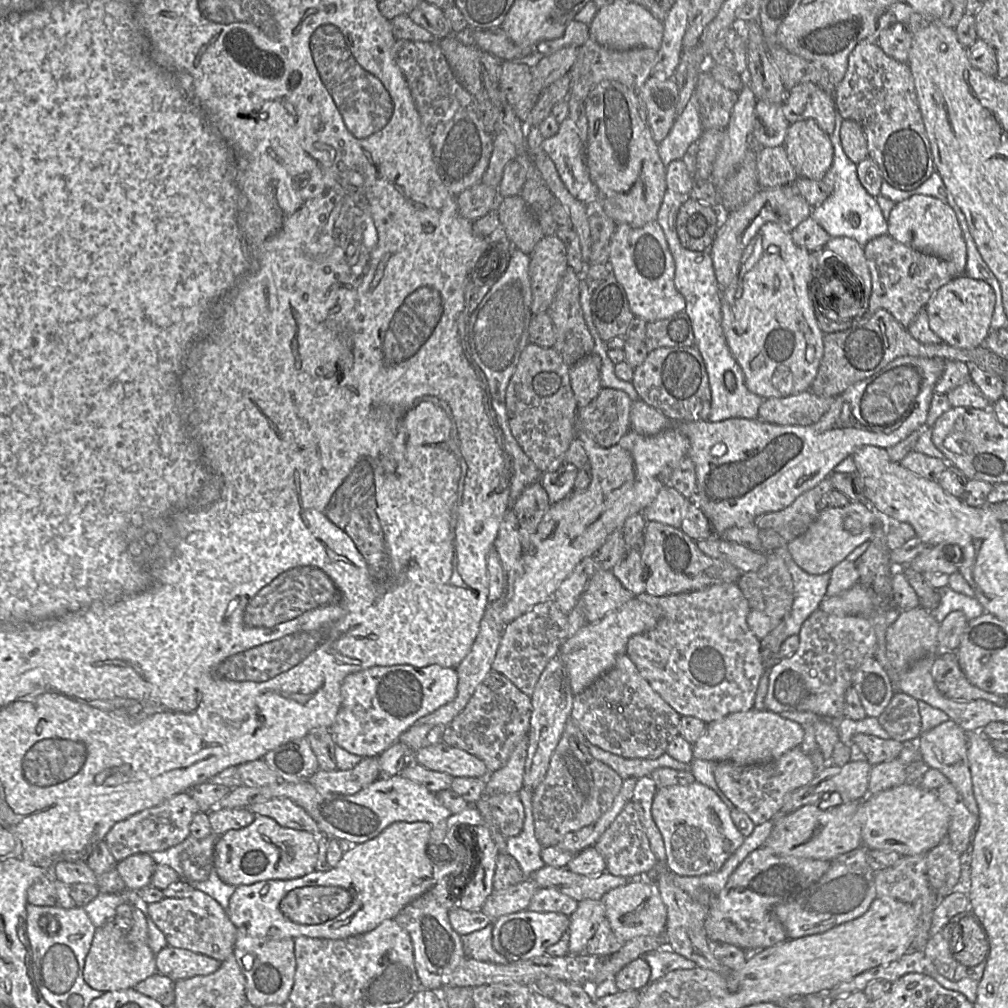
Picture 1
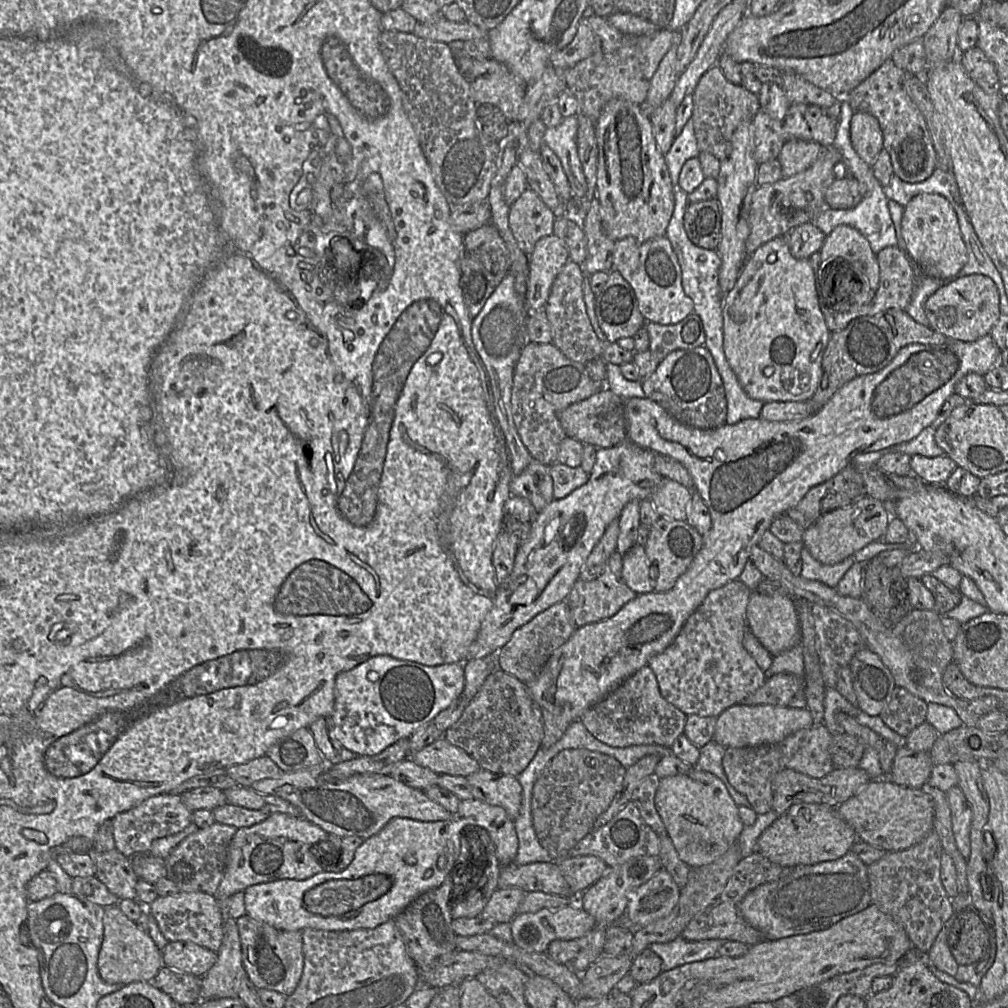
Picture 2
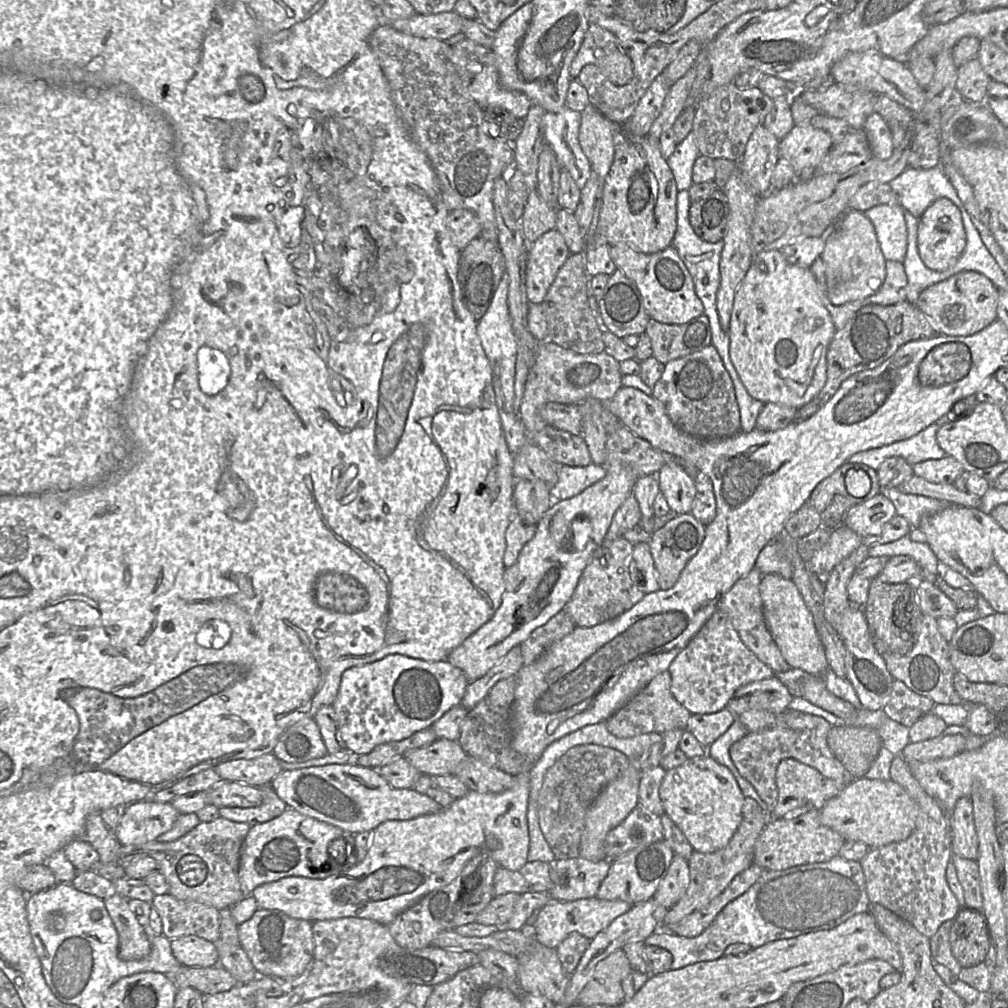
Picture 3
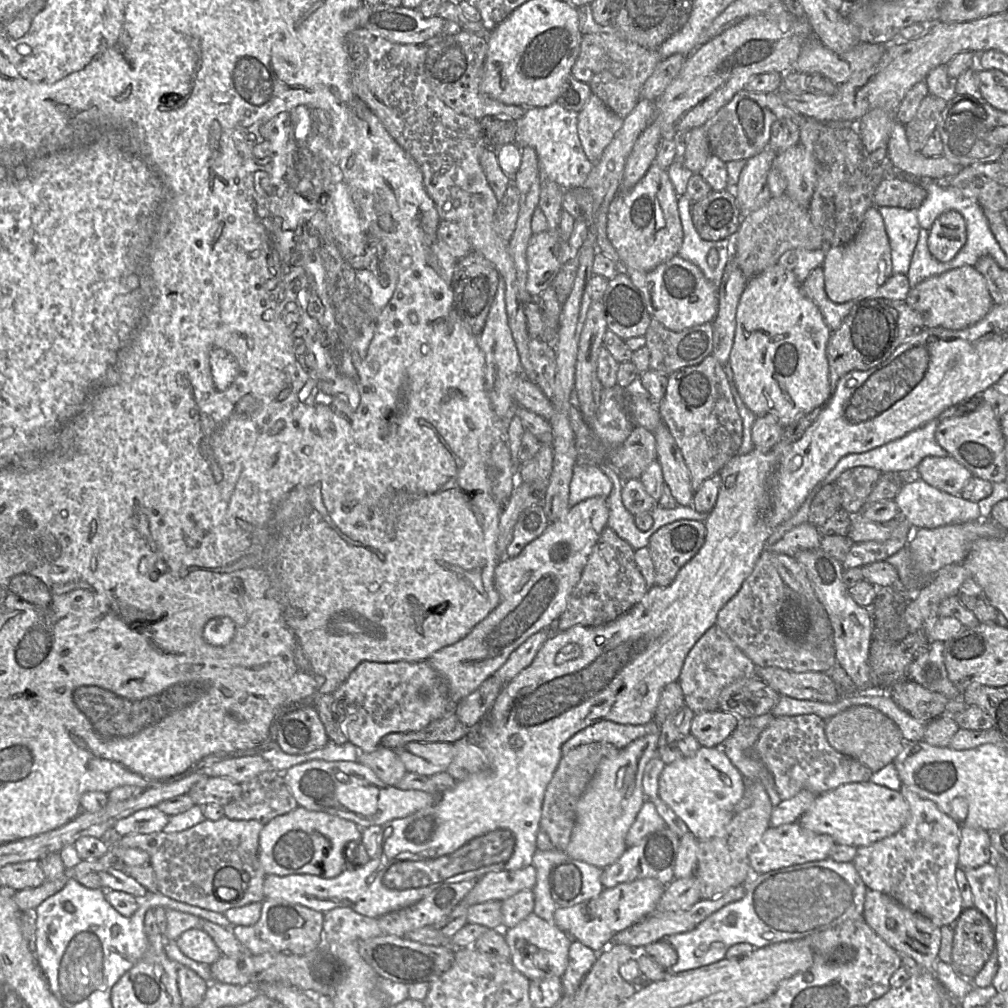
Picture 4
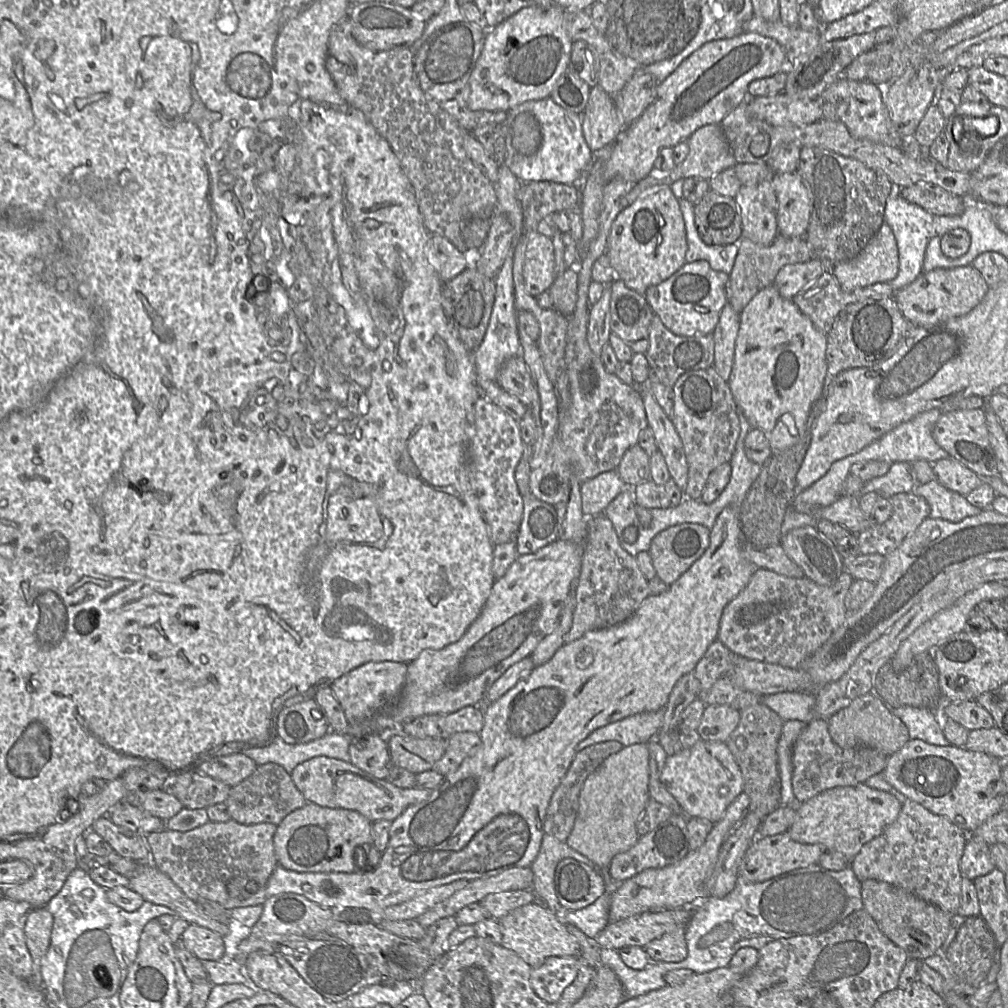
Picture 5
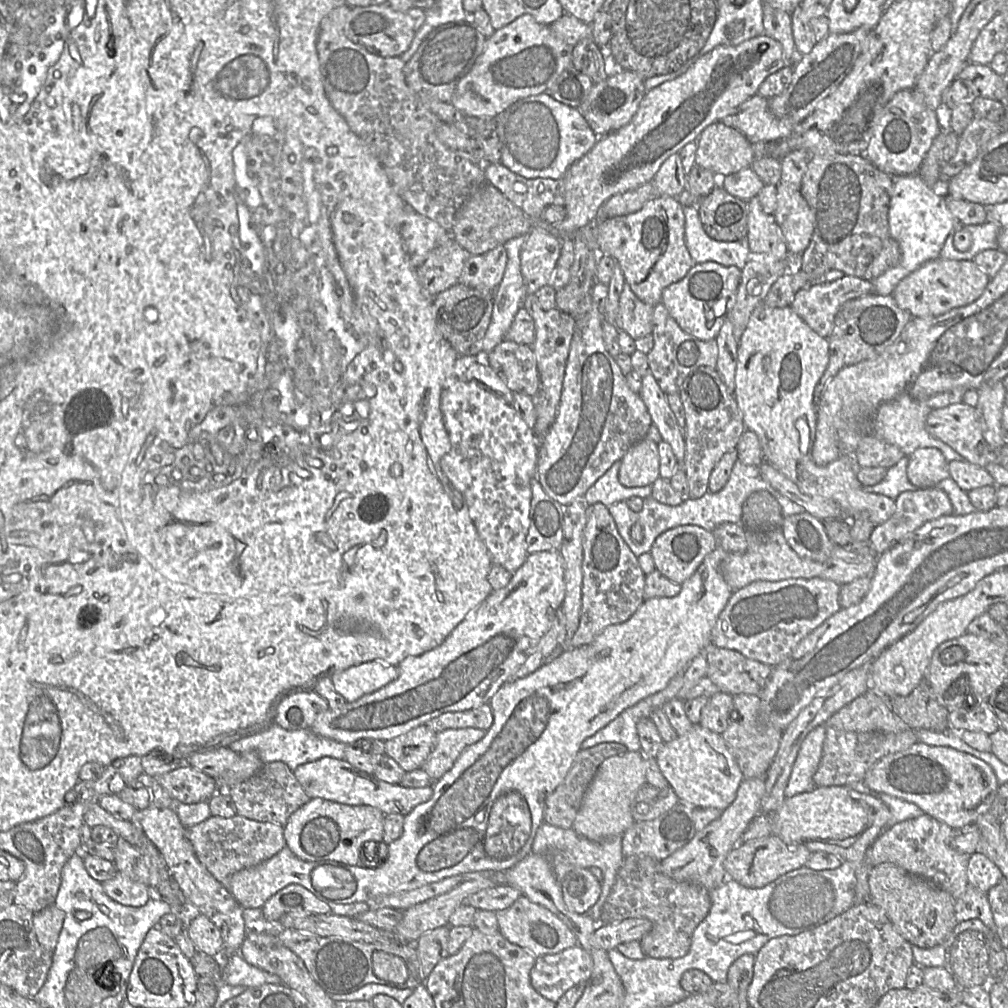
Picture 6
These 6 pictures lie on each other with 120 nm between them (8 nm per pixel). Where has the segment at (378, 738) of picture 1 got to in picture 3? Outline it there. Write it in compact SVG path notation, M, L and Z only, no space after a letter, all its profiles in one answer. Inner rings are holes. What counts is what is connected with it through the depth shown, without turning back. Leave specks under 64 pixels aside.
M390 654L377 661L348 668L342 673L338 693L332 703L340 736L356 756L368 754L378 745L406 739L430 728L447 711L460 705L469 682L463 671L447 660L426 661L402 654Z

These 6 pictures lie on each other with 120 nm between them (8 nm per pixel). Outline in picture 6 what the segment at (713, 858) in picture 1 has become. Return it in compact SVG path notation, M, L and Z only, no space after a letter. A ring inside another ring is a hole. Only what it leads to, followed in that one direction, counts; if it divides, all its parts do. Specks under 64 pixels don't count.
M699 724L670 742L664 742L655 757L661 773L674 789L680 801L693 807L713 807L725 810L735 800L743 773L726 746L722 735Z

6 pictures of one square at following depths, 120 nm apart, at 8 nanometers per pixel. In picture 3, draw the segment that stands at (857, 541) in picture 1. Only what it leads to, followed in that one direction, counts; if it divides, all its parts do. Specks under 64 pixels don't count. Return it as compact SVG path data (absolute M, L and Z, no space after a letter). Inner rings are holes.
M880 491L869 500L852 505L846 512L843 525L850 528L860 537L877 535L885 523L896 515L895 507Z

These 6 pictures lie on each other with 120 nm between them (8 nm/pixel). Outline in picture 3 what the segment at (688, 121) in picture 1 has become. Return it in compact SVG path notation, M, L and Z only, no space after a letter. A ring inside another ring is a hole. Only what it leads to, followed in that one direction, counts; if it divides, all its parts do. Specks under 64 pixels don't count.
M693 130L676 144L671 156L666 160L674 177L678 191L687 191L692 185L692 170L700 156Z

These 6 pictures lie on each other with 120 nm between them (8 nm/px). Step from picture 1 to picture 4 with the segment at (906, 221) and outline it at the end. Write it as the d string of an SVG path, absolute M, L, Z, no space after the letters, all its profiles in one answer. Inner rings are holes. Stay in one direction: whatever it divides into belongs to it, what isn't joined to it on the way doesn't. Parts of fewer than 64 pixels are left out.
M949 210L932 224L927 246L931 255L940 262L952 260L966 242L966 224L960 213Z

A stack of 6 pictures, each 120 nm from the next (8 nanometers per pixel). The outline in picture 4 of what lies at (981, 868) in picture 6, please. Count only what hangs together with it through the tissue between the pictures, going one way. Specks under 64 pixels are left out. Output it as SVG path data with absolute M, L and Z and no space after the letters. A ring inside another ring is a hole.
M961 825L958 867L961 869L978 868L990 863L991 858L990 832Z

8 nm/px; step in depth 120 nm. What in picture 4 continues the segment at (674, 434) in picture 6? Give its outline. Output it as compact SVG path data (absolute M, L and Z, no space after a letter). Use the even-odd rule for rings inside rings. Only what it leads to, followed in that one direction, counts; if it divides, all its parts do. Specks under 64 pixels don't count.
M665 423L659 425L653 434L664 482L669 486L678 505L693 507L695 492L691 486L688 467L675 439Z

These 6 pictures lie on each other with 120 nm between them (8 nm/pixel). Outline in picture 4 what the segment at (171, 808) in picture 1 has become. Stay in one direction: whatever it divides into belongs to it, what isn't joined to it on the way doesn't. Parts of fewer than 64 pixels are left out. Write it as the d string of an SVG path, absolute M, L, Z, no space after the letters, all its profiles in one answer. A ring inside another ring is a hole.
M156 806L141 809L116 822L113 830L119 836L129 834L150 834L161 832L169 821L169 816Z

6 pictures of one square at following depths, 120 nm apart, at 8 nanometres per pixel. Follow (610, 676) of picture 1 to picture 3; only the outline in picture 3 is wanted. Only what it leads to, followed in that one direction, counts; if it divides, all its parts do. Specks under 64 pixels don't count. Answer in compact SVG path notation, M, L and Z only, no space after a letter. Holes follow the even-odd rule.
M668 671L656 675L639 693L605 721L608 731L618 738L630 738L646 733L663 734L671 730L687 730L691 716L670 692L671 676Z

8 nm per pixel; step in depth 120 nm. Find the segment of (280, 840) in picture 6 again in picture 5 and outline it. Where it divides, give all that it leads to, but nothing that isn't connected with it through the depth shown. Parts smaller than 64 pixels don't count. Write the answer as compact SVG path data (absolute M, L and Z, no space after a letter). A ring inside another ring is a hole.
M229 819L227 822L212 822L208 821L206 824L194 828L192 830L186 831L186 832L179 832L179 831L173 831L173 830L168 830L168 829L162 829L158 832L152 832L149 834L145 835L146 841L150 847L150 862L158 868L161 872L164 874L168 875L169 878L174 882L174 884L192 901L199 901L199 900L208 900L208 901L213 901L219 903L221 906L223 906L227 910L232 910L234 908L239 908L239 907L247 907L247 906L258 906L258 905L263 905L265 901L267 900L267 895L266 895L266 885L267 882L276 868L278 861L275 855L275 849L274 849L274 843L273 843L273 838L274 834L276 832L277 825L273 823L258 823L258 824L252 824L252 825L245 825L245 824L240 824L236 822L233 819ZM236 876L241 876L245 880L249 881L254 881L258 885L258 889L256 892L251 893L249 890L247 890L245 885L245 891L248 893L248 897L238 899L237 897L232 897L229 894L227 883L229 883L231 880L235 879Z

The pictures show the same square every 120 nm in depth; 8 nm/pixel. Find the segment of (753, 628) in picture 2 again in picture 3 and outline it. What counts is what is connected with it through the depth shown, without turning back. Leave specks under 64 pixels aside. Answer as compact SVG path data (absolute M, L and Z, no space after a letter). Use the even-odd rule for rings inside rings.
M775 574L764 575L759 585L762 612L768 631L779 648L782 657L791 668L823 676L828 669L827 659L812 615L790 579Z

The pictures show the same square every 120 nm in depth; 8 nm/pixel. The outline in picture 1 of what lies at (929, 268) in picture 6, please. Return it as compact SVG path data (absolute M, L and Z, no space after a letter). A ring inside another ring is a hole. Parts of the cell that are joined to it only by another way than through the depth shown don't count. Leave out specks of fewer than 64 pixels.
M961 274L937 289L929 298L925 306L929 328L950 346L962 349L980 346L990 332L995 300L995 293L989 284Z

